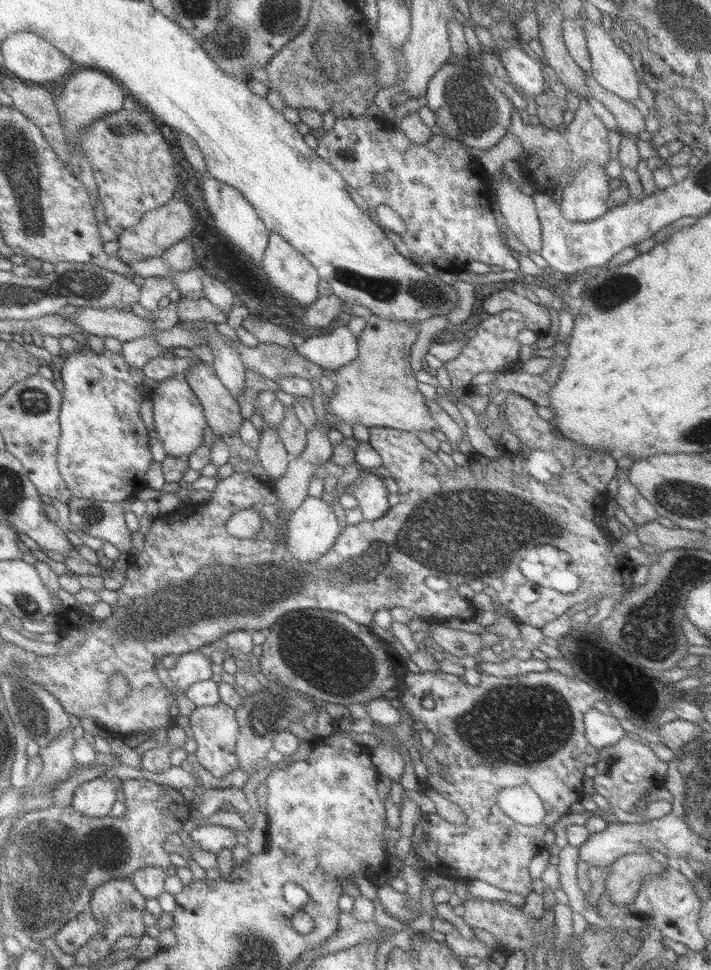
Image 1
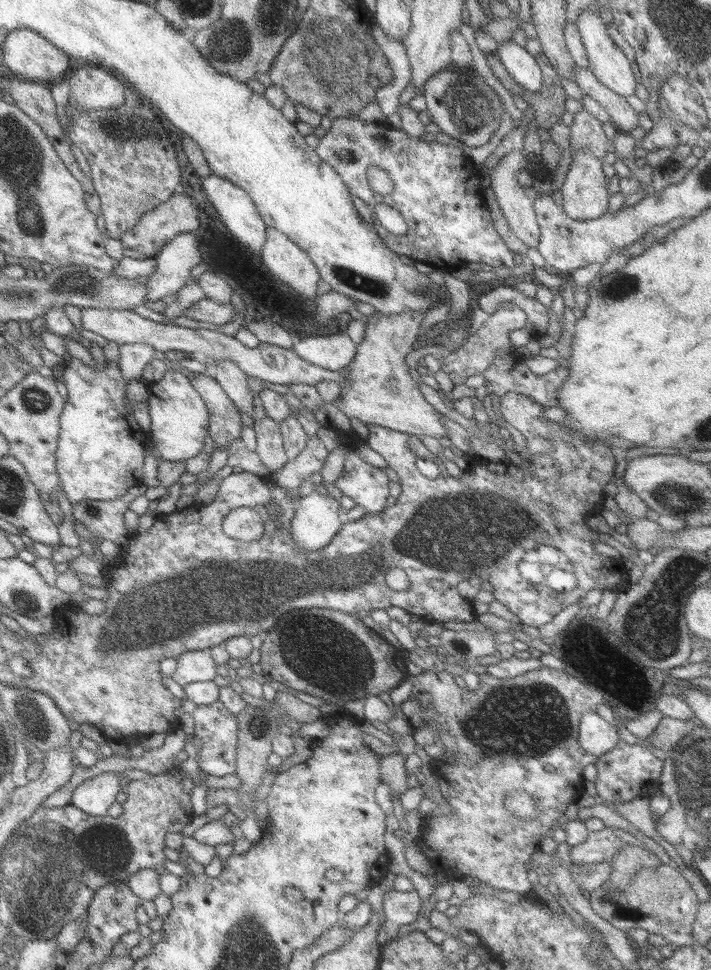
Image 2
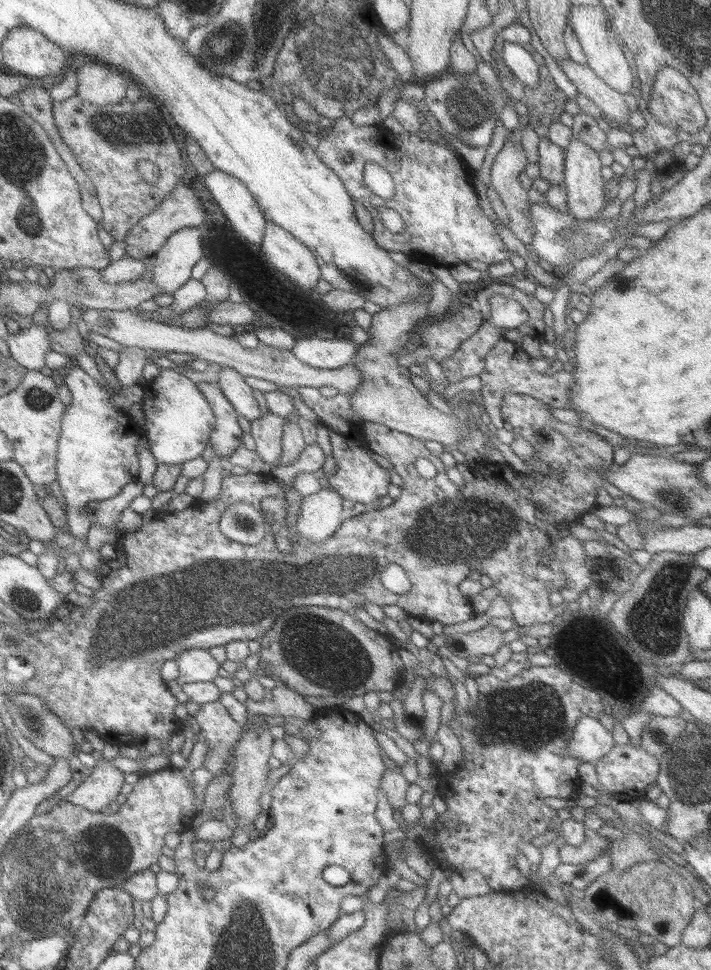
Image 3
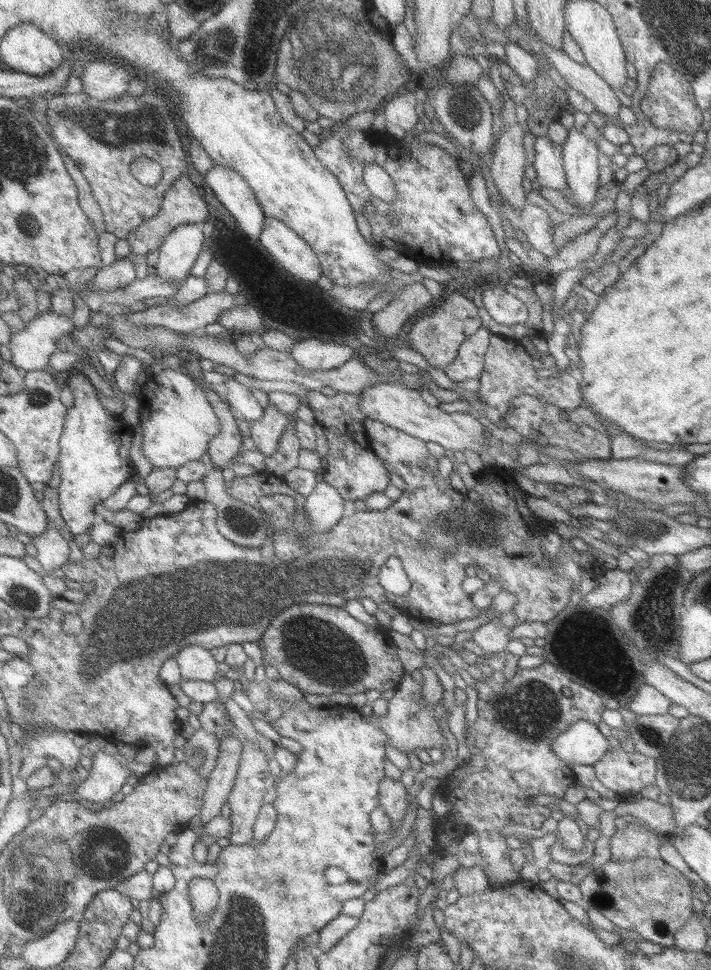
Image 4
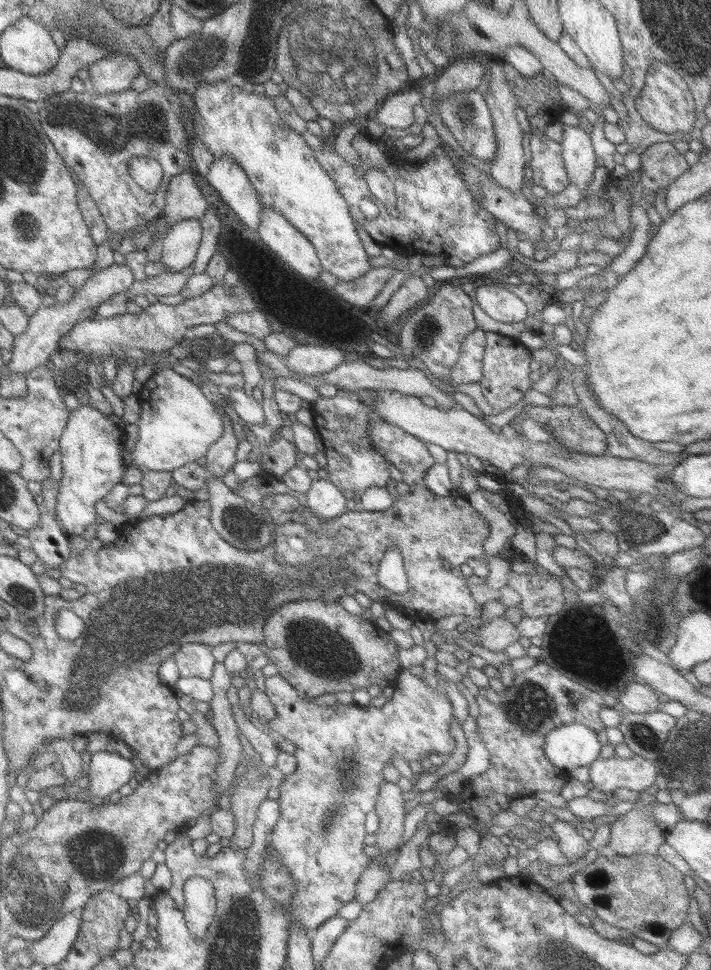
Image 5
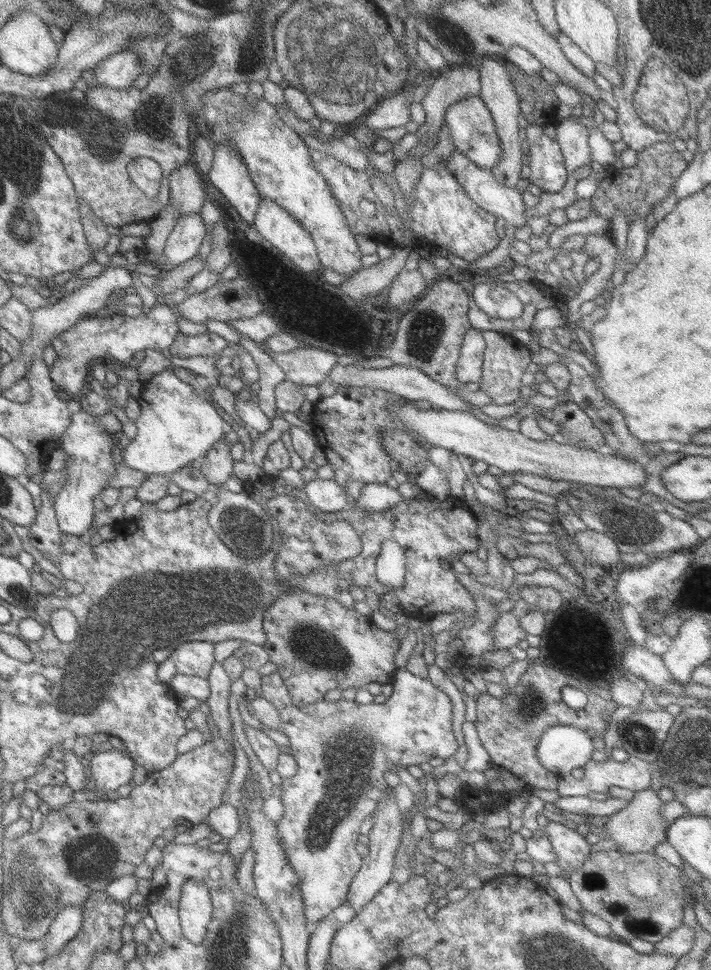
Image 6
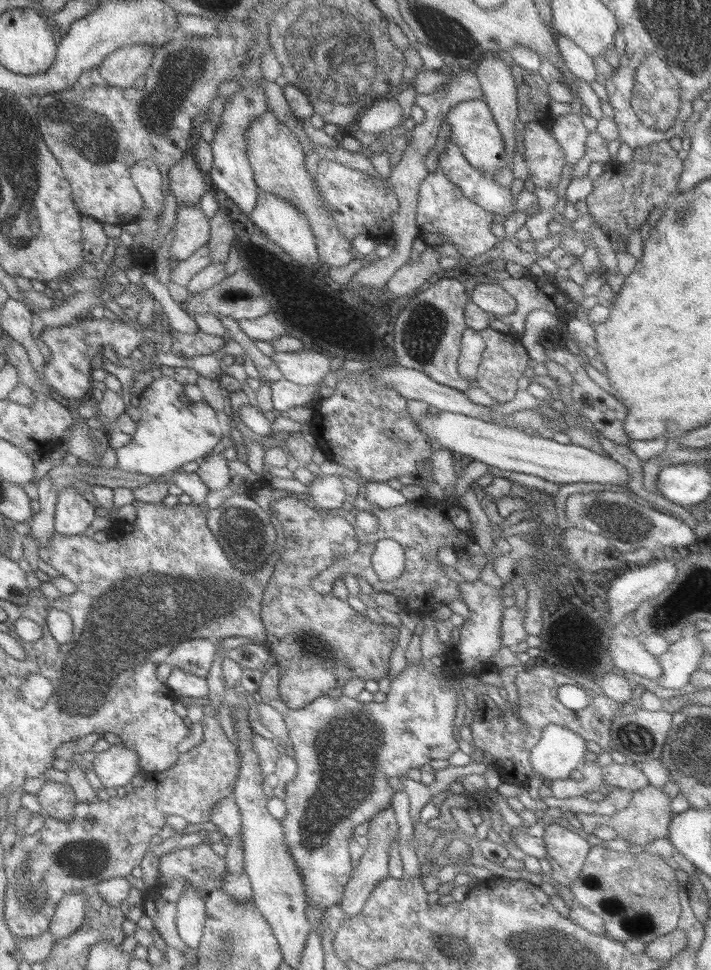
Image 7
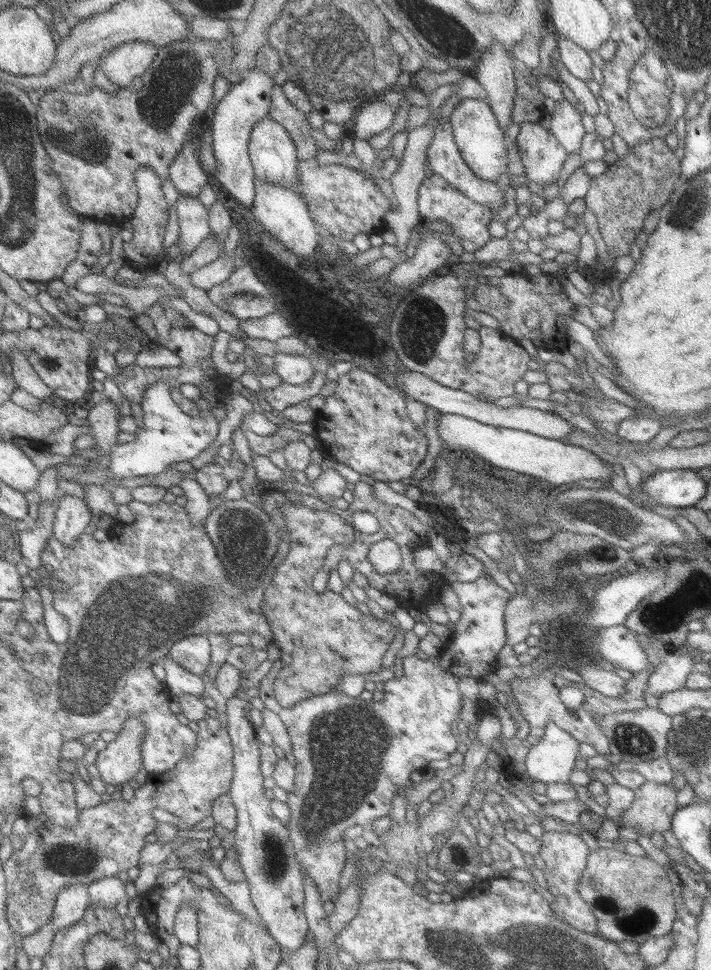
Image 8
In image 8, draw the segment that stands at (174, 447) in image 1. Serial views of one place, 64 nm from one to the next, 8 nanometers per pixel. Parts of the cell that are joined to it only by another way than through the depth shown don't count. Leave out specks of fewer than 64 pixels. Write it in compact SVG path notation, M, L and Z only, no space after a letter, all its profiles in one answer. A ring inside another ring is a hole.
M159 382L149 386L145 390L140 406L142 406L142 425L135 433L135 440L116 444L111 450L110 467L106 468L109 470L109 484L104 486L107 489L115 488L111 484L114 479L154 476L168 470L172 464L189 462L202 454L218 436L220 424L214 418L210 408L202 404L202 414L198 418L184 414L174 404L168 383Z

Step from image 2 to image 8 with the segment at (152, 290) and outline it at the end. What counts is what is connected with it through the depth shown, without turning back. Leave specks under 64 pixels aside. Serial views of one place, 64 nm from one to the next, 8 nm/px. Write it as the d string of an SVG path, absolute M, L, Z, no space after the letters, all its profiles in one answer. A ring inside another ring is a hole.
M179 196L175 205L180 228L177 244L183 259L211 234L209 212L197 198Z

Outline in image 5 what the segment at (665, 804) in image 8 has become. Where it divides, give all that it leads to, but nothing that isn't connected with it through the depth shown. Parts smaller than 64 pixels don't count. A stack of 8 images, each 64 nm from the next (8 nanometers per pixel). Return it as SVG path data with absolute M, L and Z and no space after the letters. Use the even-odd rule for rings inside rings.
M642 792L639 800L634 802L634 809L610 824L610 853L618 856L658 855L658 848L665 843L666 832L652 819L652 803L656 802L654 795Z

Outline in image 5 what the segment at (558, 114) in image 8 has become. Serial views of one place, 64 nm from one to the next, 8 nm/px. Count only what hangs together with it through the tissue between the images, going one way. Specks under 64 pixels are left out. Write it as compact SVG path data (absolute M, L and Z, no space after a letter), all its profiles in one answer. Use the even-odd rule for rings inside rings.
M564 125L561 155L569 182L580 191L587 190L598 165L590 135L578 125Z

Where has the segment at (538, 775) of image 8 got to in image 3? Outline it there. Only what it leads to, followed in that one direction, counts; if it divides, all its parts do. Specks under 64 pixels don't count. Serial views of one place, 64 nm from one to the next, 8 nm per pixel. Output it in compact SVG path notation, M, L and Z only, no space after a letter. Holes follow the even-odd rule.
M584 715L578 719L572 738L566 743L566 752L583 763L594 764L610 753L616 744L609 731L596 717Z

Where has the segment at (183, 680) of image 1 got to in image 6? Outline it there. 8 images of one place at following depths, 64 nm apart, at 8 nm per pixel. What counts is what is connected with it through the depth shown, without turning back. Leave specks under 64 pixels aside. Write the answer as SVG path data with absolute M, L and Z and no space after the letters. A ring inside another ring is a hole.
M190 641L177 646L169 658L177 668L177 674L206 679L215 663L213 654L214 644Z

